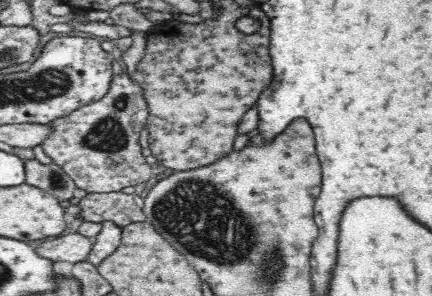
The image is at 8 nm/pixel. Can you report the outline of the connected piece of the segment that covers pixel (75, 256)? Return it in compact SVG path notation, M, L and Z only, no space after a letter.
M67 234L67 236L55 237L51 242L39 244L37 254L55 262L76 263L84 262L92 252L95 237L86 238L81 234Z

